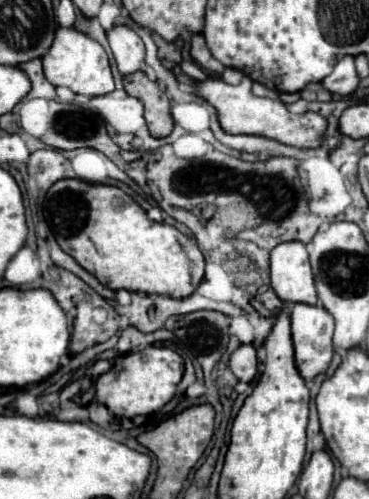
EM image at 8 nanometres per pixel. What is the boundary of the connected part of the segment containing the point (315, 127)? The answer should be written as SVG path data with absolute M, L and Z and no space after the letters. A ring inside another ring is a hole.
M244 77L240 85L228 85L220 79L206 79L198 83L196 93L204 97L210 105L216 107L220 125L226 133L250 133L250 135L264 135L276 139L284 145L302 147L302 149L318 149L322 137L326 133L328 121L320 113L290 113L288 105L282 101L274 101L268 97L256 97L252 93L252 79Z

